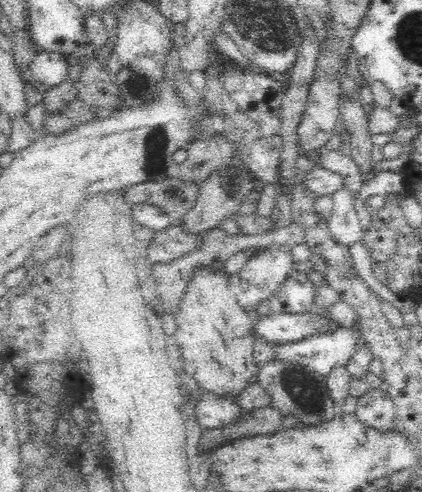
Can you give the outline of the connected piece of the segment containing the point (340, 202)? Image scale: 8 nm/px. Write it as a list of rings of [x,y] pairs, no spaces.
[[[342,186],[339,193],[332,194],[333,210],[328,216],[332,238],[347,247],[363,238],[361,213],[357,210],[356,194],[348,186]]]

